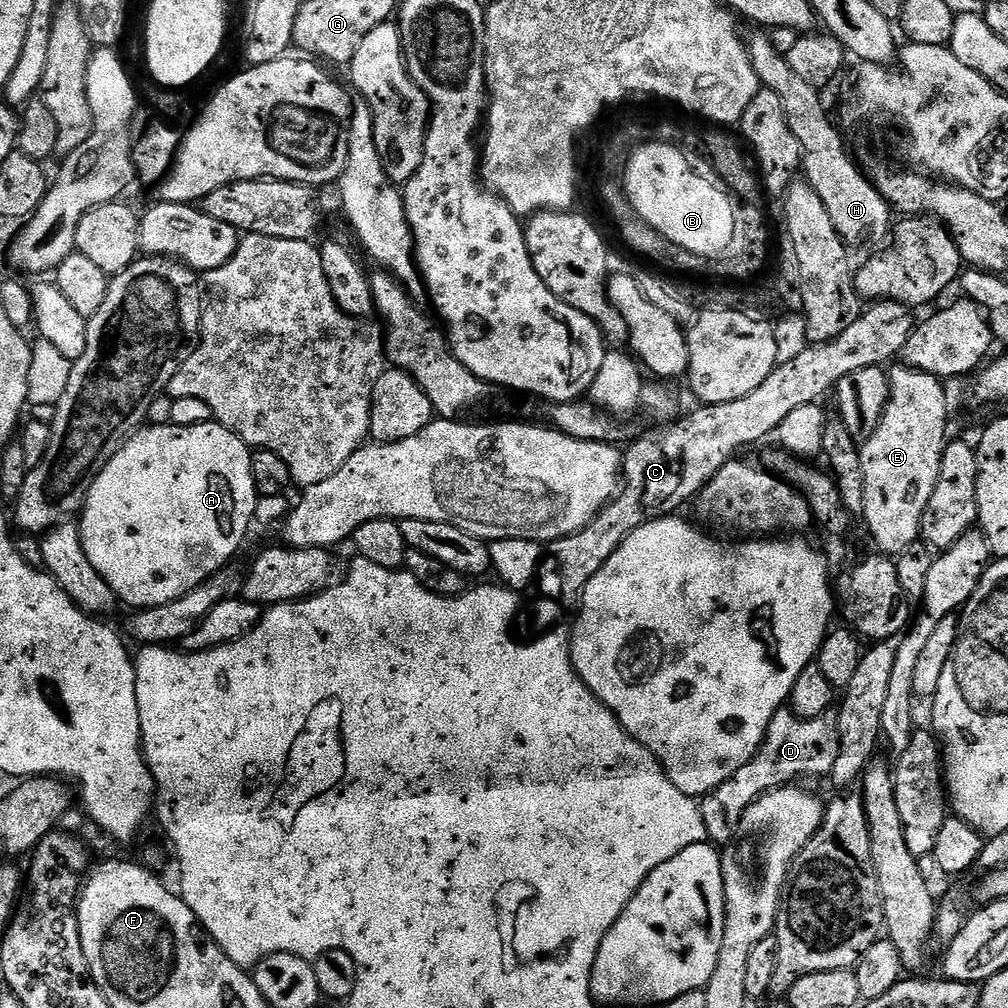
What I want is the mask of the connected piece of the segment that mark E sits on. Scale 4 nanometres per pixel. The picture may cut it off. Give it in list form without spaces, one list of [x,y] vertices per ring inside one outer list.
[[[907,366],[899,367],[888,372],[888,401],[880,425],[870,439],[863,441],[859,449],[865,492],[862,519],[868,523],[868,532],[876,543],[875,551],[889,558],[899,556],[911,544],[920,540],[922,514],[926,510],[926,502],[930,502],[930,494],[934,494],[934,486],[938,486],[946,443],[944,431],[950,419],[941,377]]]

